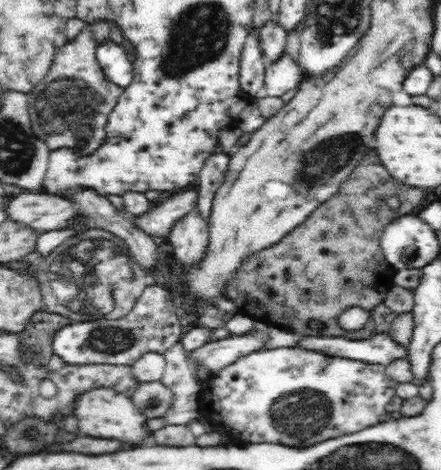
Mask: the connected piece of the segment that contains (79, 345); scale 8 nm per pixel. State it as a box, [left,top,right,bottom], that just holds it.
[52,286,183,367]

